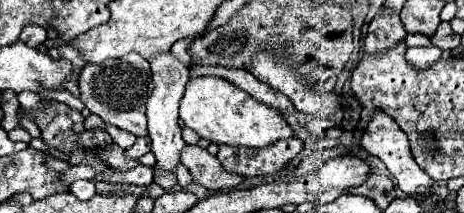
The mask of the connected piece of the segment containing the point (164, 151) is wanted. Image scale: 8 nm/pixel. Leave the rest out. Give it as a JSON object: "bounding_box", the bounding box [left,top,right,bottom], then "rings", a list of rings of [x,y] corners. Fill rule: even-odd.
{"bounding_box":[148,53,188,173],"rings":[[[160,53],[150,61],[152,67],[152,79],[154,79],[154,91],[148,99],[148,133],[152,139],[152,153],[156,155],[156,169],[160,173],[176,173],[180,165],[180,153],[186,147],[180,125],[178,125],[178,105],[184,95],[184,87],[188,83],[188,67],[182,65],[172,53]]]}

